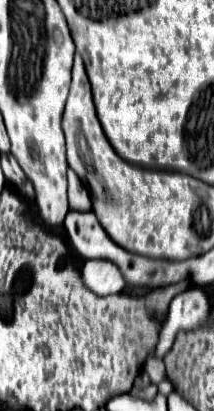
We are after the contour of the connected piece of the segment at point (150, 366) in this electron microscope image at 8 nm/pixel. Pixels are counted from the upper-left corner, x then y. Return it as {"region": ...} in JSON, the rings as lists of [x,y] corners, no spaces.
{"region":[[[153,353],[147,357],[143,369],[149,373],[151,377],[151,383],[161,383],[165,379],[165,365],[161,359],[157,359]]]}

